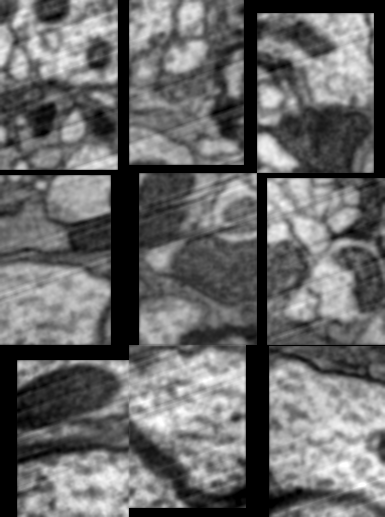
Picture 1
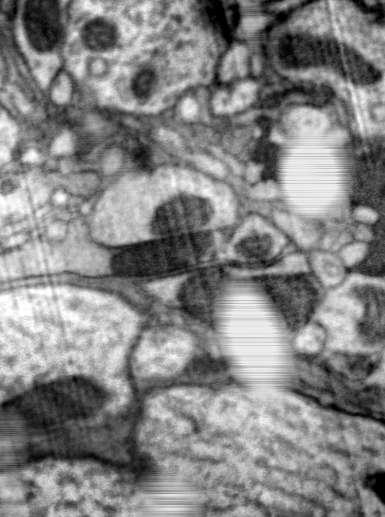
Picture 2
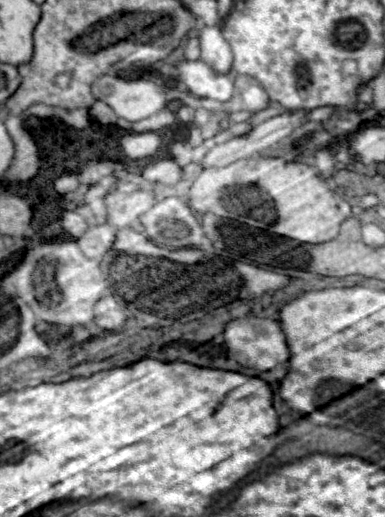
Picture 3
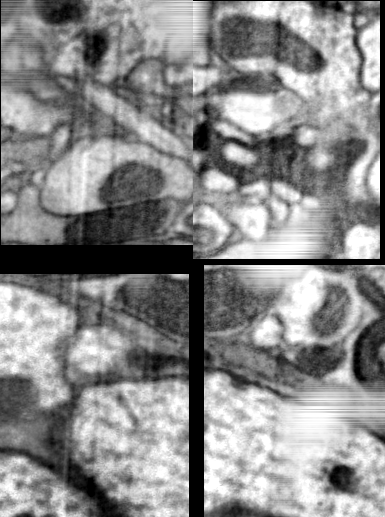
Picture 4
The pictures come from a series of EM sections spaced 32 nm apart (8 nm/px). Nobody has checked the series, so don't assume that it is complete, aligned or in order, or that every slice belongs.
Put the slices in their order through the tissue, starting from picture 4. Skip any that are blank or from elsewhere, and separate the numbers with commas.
4, 3, 2, 1

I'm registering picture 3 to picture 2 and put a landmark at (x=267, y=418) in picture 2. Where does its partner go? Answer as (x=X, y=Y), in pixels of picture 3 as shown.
(x=141, y=397)

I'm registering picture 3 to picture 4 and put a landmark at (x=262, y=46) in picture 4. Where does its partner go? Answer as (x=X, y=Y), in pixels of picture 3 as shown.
(x=134, y=33)

